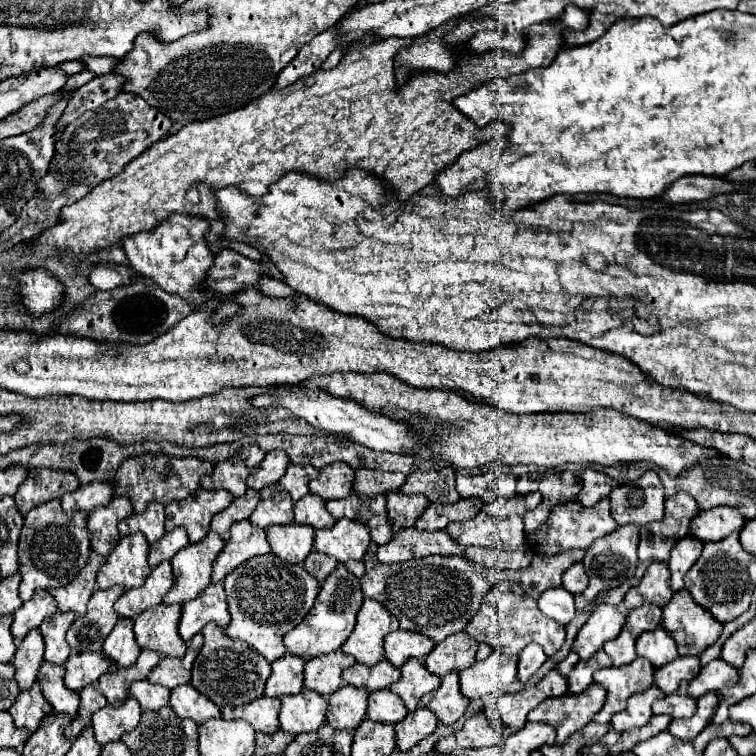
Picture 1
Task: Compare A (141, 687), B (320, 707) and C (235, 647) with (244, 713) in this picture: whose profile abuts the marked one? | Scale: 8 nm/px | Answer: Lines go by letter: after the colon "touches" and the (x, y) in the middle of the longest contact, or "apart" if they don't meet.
A: apart
B: touches (279, 712)
C: touches (243, 704)

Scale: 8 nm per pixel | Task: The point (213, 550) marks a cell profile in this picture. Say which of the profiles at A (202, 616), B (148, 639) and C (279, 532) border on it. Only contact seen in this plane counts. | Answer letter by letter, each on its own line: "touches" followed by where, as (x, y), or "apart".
A: touches (196, 596)
B: touches (171, 603)
C: apart

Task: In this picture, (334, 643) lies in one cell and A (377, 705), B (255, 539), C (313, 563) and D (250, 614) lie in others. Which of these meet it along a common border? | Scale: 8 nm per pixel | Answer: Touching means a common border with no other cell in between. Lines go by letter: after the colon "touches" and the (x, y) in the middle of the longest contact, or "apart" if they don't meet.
A: apart
B: apart
C: touches (330, 573)
D: touches (301, 620)

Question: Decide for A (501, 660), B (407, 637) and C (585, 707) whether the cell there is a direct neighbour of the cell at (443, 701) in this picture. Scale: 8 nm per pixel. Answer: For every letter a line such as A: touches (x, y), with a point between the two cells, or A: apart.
A: touches (459, 687)
B: apart
C: apart

